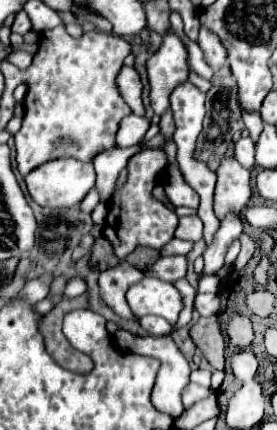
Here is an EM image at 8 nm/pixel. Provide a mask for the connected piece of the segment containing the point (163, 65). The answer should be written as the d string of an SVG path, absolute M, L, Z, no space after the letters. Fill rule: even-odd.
M166 34L162 44L146 60L146 72L150 82L150 106L154 114L160 116L170 108L168 98L172 90L188 80L184 44L176 36Z

